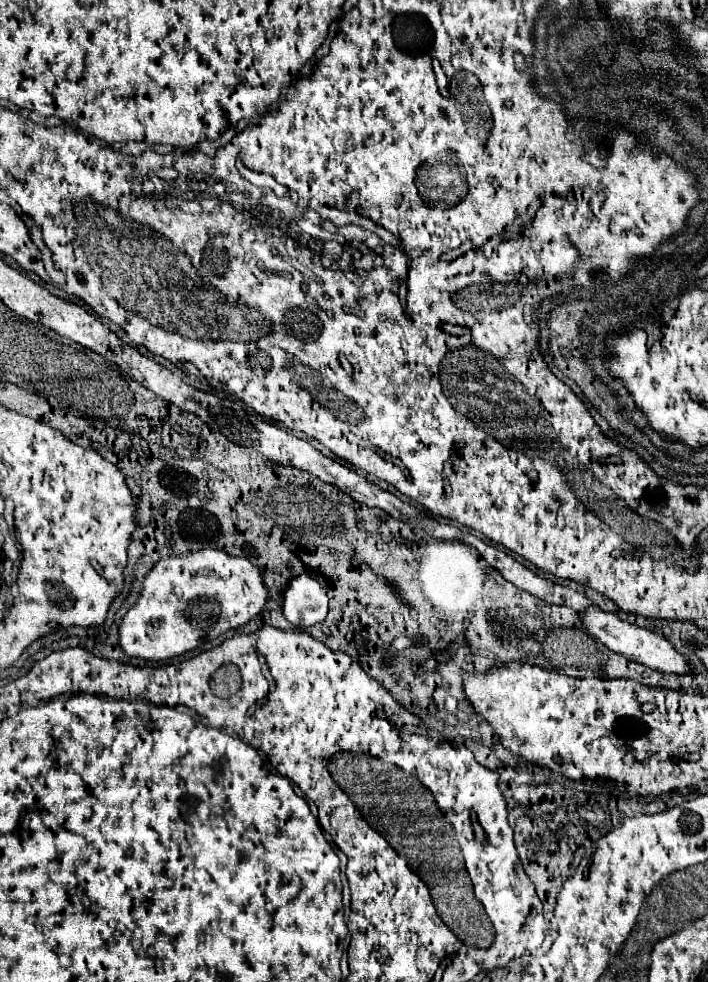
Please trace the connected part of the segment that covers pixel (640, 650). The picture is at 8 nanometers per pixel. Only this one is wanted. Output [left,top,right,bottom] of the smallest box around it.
[580,607,692,675]

